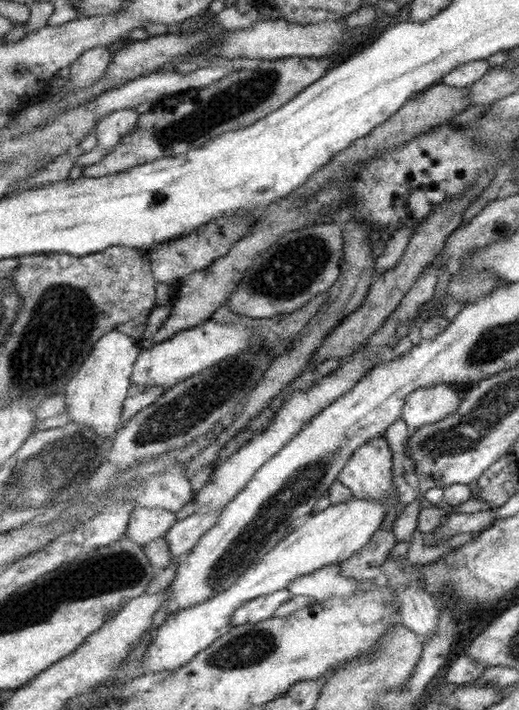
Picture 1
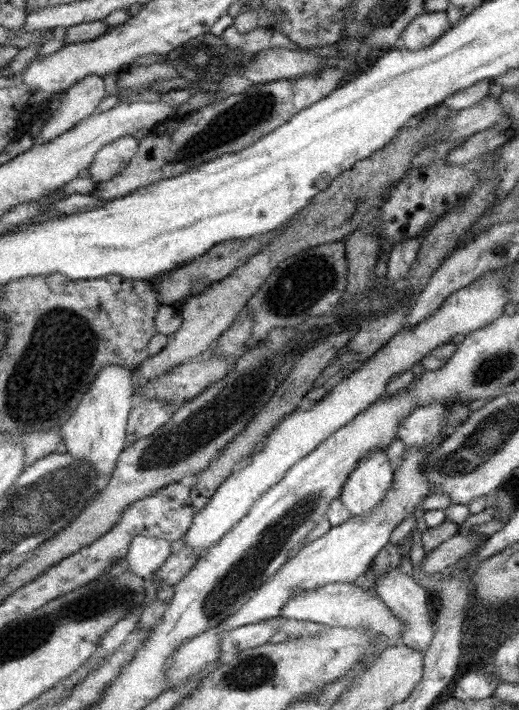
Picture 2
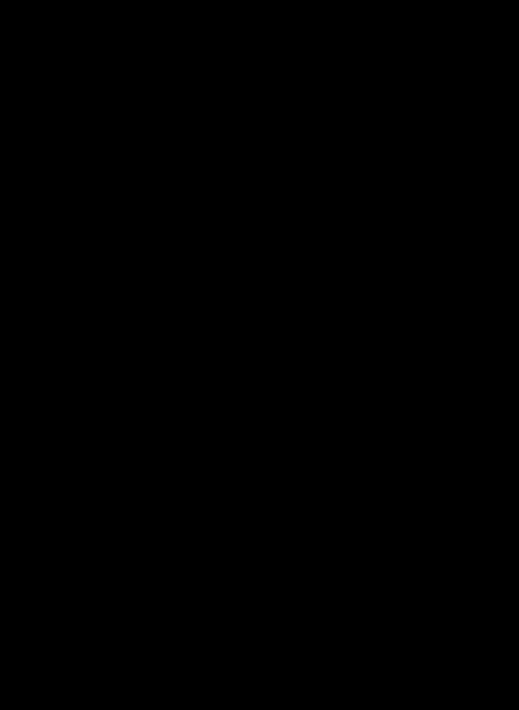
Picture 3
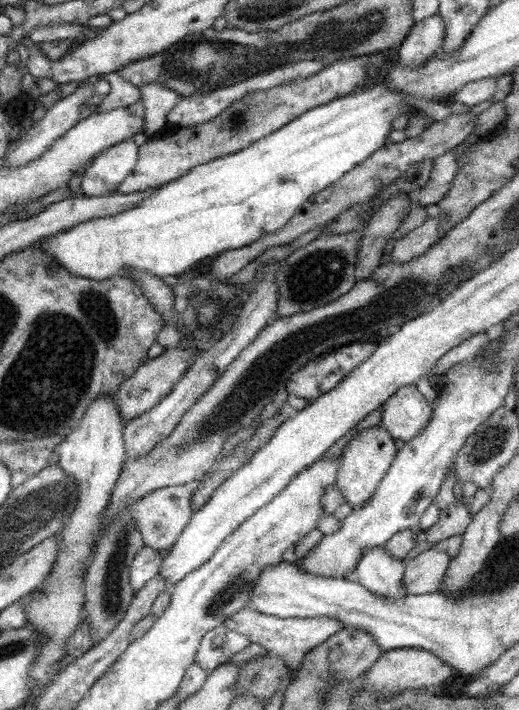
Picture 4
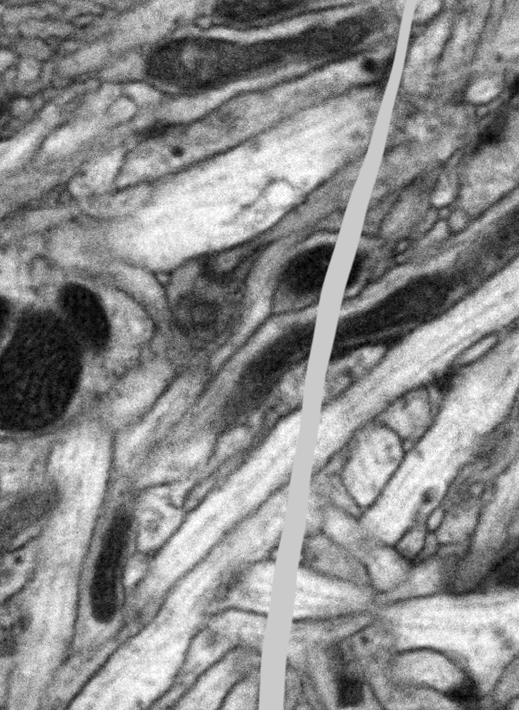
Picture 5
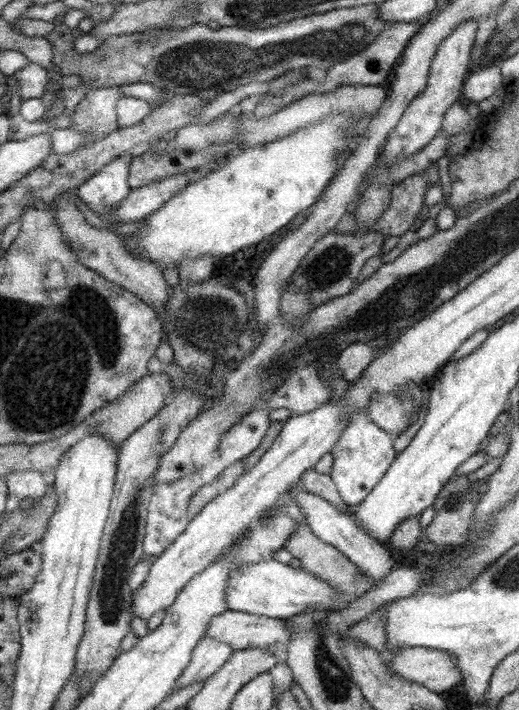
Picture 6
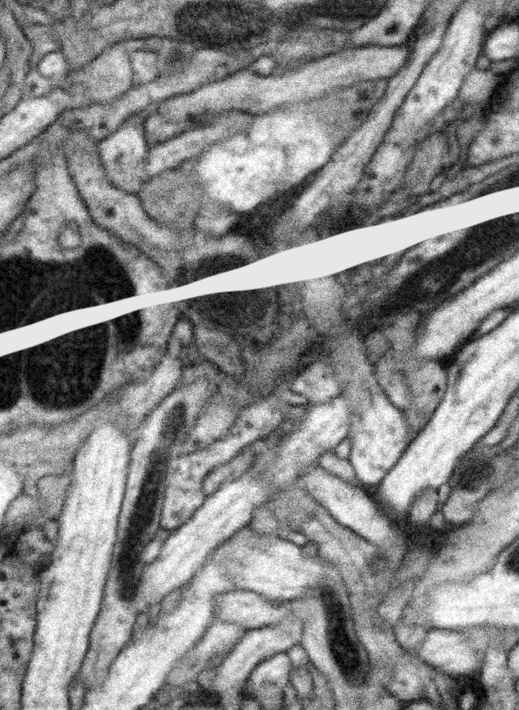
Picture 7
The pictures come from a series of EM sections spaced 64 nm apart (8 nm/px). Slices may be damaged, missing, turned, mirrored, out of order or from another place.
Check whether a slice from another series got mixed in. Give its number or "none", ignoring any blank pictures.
none

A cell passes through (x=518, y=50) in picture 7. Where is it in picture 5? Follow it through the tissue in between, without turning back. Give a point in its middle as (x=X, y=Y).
(x=481, y=91)

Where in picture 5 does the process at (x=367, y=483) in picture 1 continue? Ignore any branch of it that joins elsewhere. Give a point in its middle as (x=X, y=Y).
(x=374, y=454)

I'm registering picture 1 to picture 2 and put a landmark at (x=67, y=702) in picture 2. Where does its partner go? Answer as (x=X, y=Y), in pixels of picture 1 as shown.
(x=65, y=678)

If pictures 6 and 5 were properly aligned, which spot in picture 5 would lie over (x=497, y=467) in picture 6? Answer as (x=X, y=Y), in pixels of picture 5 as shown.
(x=503, y=468)

